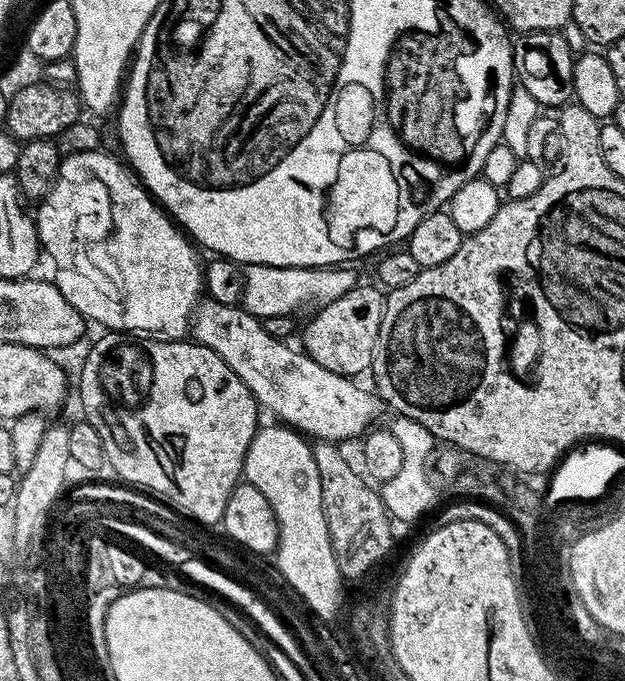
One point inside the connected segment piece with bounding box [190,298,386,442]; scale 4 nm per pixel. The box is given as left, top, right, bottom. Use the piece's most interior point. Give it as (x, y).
(309, 399)

